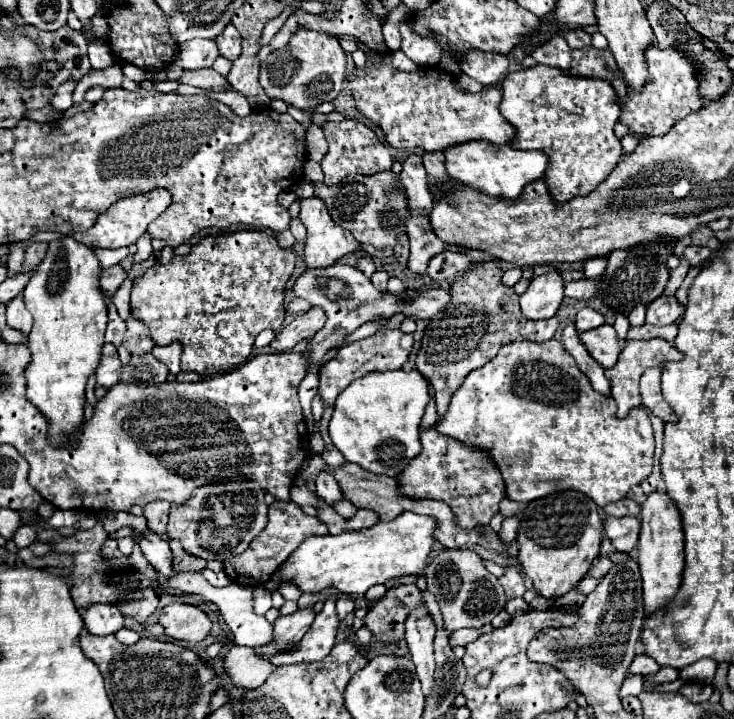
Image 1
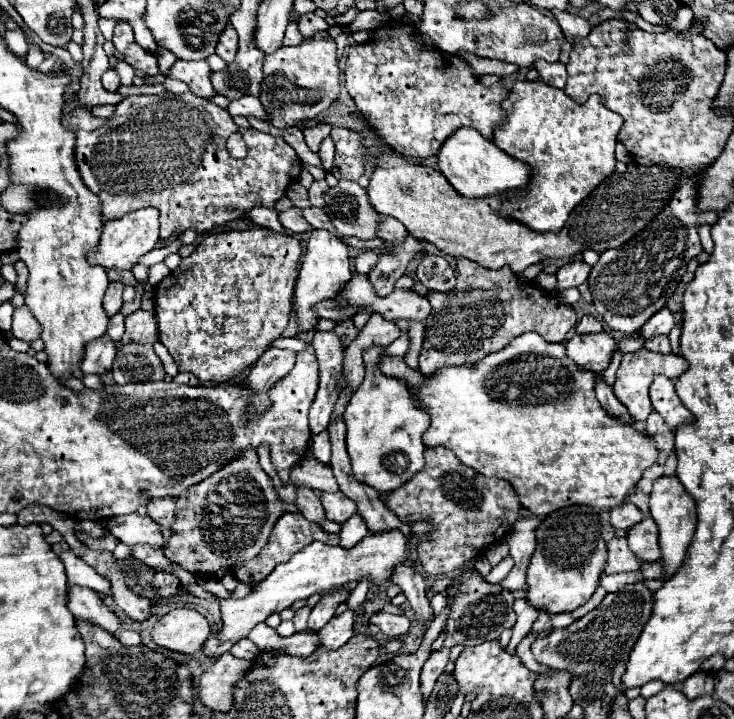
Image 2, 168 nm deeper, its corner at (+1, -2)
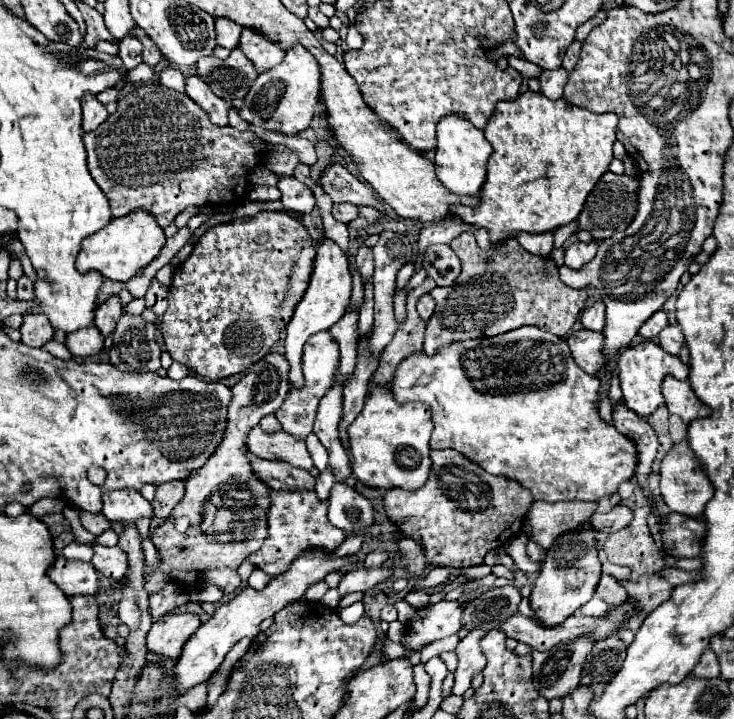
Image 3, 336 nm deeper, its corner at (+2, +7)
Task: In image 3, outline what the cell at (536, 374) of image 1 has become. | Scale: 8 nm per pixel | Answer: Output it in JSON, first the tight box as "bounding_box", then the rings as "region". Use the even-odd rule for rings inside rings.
{"bounding_box":[392,327,638,501],"region":[[[518,327],[514,331],[490,337],[490,339],[470,339],[470,341],[462,341],[462,343],[454,343],[454,345],[446,345],[440,347],[434,355],[410,355],[410,359],[404,359],[394,373],[394,381],[392,381],[392,391],[394,397],[400,399],[400,403],[406,401],[422,401],[426,405],[430,405],[430,413],[432,413],[432,437],[430,437],[430,447],[432,449],[454,449],[458,453],[462,453],[464,457],[468,457],[470,461],[478,463],[480,467],[484,467],[488,473],[492,475],[504,475],[510,479],[516,479],[518,483],[522,483],[526,489],[530,489],[532,497],[538,501],[598,501],[606,495],[616,493],[618,485],[622,481],[628,481],[634,477],[634,467],[638,463],[638,453],[634,447],[634,441],[618,431],[614,431],[612,423],[606,423],[604,419],[600,419],[598,415],[598,407],[596,407],[596,399],[598,399],[598,389],[600,389],[600,379],[596,375],[588,375],[586,371],[582,371],[578,367],[578,363],[574,361],[568,343],[562,337],[556,337],[552,333],[546,333],[538,327]]]}

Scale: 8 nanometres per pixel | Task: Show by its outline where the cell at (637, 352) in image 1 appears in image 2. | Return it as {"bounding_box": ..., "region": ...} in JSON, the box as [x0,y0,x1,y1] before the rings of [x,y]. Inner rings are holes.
{"bounding_box":[613,348,689,420],"region":[[[641,348],[639,352],[627,354],[623,358],[623,362],[617,370],[617,380],[615,380],[613,392],[619,398],[619,402],[627,406],[633,420],[647,420],[647,416],[653,412],[653,406],[651,406],[651,400],[649,400],[649,386],[655,380],[655,376],[663,374],[671,380],[677,380],[683,372],[687,372],[687,368],[689,368],[687,360],[683,360],[677,354],[655,354],[655,352],[649,352],[649,350]]]}

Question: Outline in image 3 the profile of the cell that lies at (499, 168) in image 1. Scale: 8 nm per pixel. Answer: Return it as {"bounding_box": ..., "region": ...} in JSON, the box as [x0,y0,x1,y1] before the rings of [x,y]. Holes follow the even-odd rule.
{"bounding_box":[436,117,492,195],"region":[[[442,117],[438,127],[438,145],[436,145],[436,175],[438,179],[456,195],[478,195],[482,189],[482,179],[486,177],[486,161],[492,155],[492,147],[486,141],[484,133],[476,129],[462,117]]]}

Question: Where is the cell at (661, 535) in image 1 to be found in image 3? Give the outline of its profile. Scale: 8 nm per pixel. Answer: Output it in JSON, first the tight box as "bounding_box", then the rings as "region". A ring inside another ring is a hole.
{"bounding_box":[660,441,714,519],"region":[[[682,441],[680,445],[674,445],[668,451],[668,455],[662,459],[662,465],[660,465],[660,495],[662,495],[662,499],[664,499],[664,503],[668,505],[670,511],[682,513],[682,515],[692,517],[692,519],[702,517],[706,503],[714,495],[710,481],[706,481],[706,475],[702,475],[702,469],[698,467],[698,463],[694,463],[694,455],[690,455],[690,447],[688,447],[686,441]]]}

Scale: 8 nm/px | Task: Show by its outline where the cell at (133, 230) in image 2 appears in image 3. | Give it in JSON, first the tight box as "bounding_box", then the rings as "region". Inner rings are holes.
{"bounding_box":[76,209,166,281],"region":[[[136,209],[124,217],[112,219],[104,229],[86,237],[82,241],[82,249],[78,253],[76,267],[78,271],[96,269],[104,277],[114,279],[114,281],[128,281],[138,269],[148,265],[160,253],[164,241],[166,241],[164,231],[158,227],[154,215],[150,211]]]}

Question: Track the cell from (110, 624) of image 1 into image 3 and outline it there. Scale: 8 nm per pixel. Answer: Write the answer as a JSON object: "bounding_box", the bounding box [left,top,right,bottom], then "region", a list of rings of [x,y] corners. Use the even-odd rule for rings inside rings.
{"bounding_box":[48,559,100,597],"region":[[[56,559],[56,565],[48,569],[50,579],[68,595],[90,595],[96,597],[100,589],[100,577],[92,563]]]}

